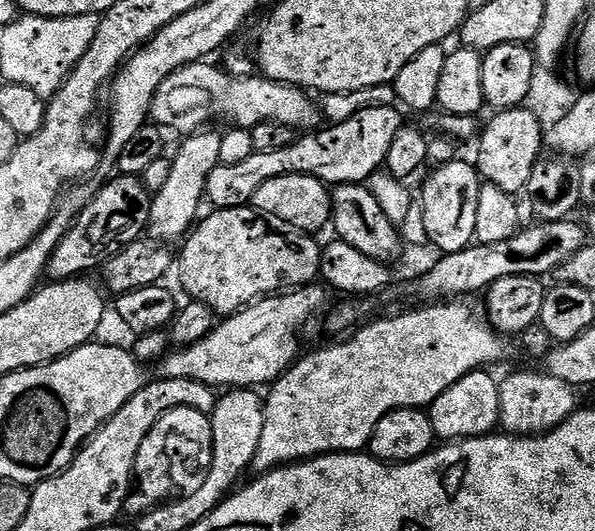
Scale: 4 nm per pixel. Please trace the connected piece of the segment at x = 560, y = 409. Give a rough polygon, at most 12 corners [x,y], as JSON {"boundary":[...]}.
{"boundary":[[546,372],[499,384],[500,427],[543,435],[576,411],[576,387]]}

